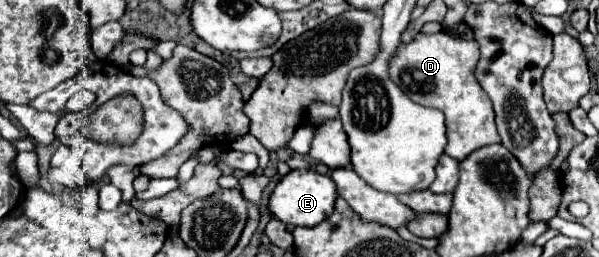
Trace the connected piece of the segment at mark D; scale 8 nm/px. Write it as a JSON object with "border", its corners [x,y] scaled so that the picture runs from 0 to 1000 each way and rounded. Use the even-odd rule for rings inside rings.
{"border":[[[741,117],[718,140],[698,132],[684,171],[668,171],[651,233],[651,304],[688,397],[741,436],[748,506],[745,599],[761,623],[775,623],[805,568],[835,560],[835,529],[825,482],[821,389],[791,296],[798,233],[801,187],[795,156],[758,148]]]}

